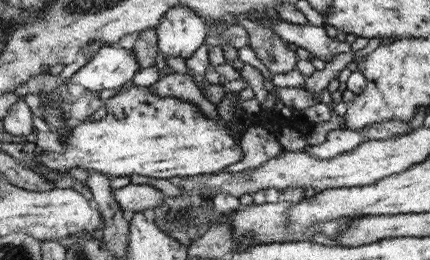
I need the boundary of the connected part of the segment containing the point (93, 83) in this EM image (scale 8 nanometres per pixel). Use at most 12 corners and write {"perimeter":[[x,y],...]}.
{"perimeter":[[103,45],[71,78],[69,88],[125,85],[137,71],[132,49]]}

